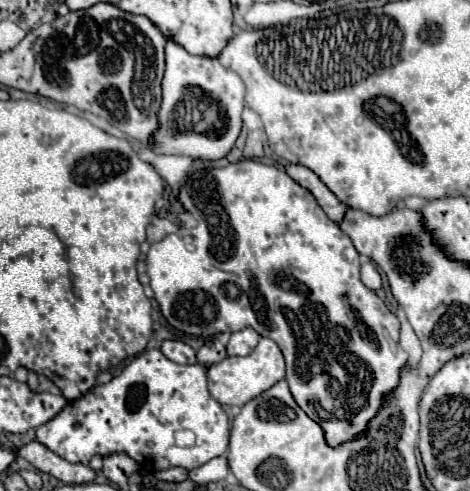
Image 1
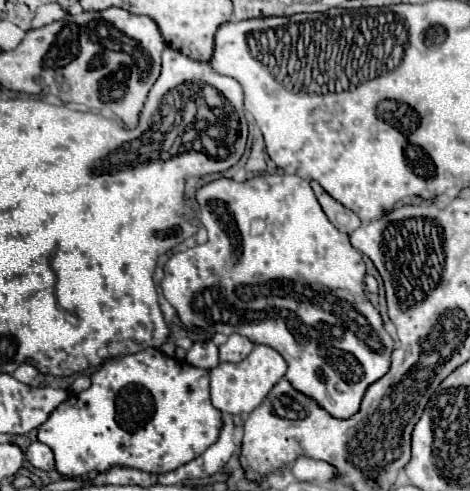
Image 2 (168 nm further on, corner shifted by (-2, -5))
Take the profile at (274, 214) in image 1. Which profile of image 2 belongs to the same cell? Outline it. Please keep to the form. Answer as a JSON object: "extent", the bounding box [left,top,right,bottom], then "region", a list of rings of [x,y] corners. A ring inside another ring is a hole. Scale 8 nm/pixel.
{"extent":[162,174,394,418],"region":[[[260,174],[254,176],[246,182],[234,182],[228,178],[220,178],[214,180],[206,186],[202,186],[196,192],[196,200],[202,206],[202,224],[208,230],[208,242],[196,248],[190,248],[186,252],[178,252],[174,256],[170,256],[170,260],[164,266],[164,280],[162,280],[162,292],[166,296],[166,300],[176,308],[180,320],[184,322],[184,326],[192,328],[192,326],[200,326],[204,330],[210,332],[222,332],[222,334],[242,334],[246,336],[250,342],[258,342],[258,344],[266,344],[270,348],[274,348],[276,352],[280,352],[280,356],[286,360],[288,364],[288,372],[286,378],[290,380],[290,384],[296,390],[302,390],[304,394],[310,394],[310,398],[318,400],[318,404],[326,410],[330,410],[330,414],[334,414],[336,418],[350,418],[350,414],[354,414],[354,410],[358,410],[362,394],[366,392],[366,386],[370,382],[376,382],[378,378],[382,378],[382,374],[386,374],[386,370],[390,368],[390,350],[394,350],[394,340],[388,336],[388,332],[384,330],[382,318],[378,314],[378,310],[366,300],[364,290],[362,290],[362,280],[364,280],[364,260],[362,254],[350,244],[348,236],[338,232],[332,222],[326,218],[324,210],[320,208],[310,182],[300,178],[300,176],[288,176],[288,174]],[[322,308],[338,308],[338,316],[322,310]]]}

